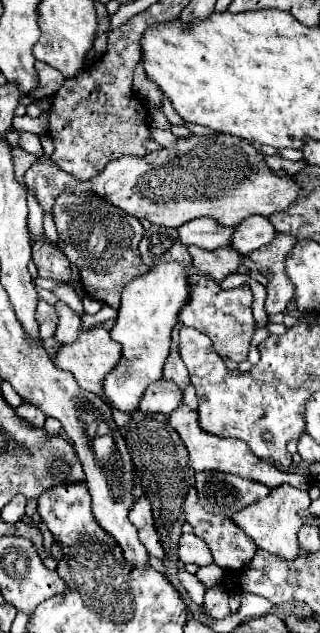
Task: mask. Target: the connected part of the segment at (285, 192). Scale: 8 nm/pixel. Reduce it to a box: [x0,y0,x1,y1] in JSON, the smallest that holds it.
[25,133,299,227]

